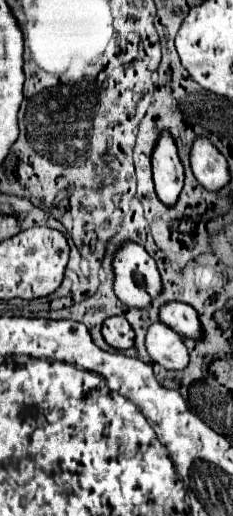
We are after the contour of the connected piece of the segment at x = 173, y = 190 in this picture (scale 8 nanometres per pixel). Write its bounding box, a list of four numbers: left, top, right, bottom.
[152,131,184,205]

